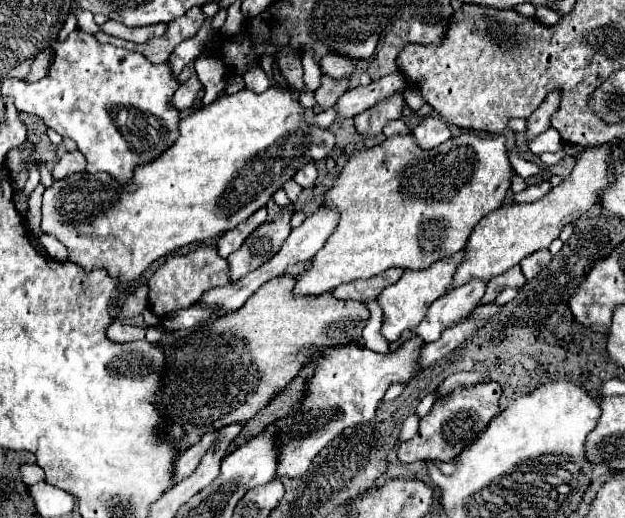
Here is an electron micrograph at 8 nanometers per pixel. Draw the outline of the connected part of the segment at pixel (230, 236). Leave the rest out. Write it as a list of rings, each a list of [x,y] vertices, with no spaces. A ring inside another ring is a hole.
[[[262,207],[260,211],[256,211],[254,215],[250,215],[244,223],[240,223],[238,227],[234,227],[232,231],[224,233],[224,235],[218,239],[218,243],[216,243],[216,249],[218,249],[220,257],[228,257],[228,255],[234,253],[236,249],[240,249],[242,243],[244,243],[244,239],[246,239],[258,225],[262,225],[264,221],[266,221],[266,207]]]

